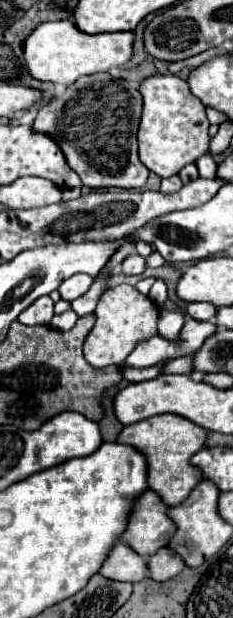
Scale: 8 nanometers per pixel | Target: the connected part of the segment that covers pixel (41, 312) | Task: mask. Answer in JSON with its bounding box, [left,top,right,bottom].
[18,296,54,324]

